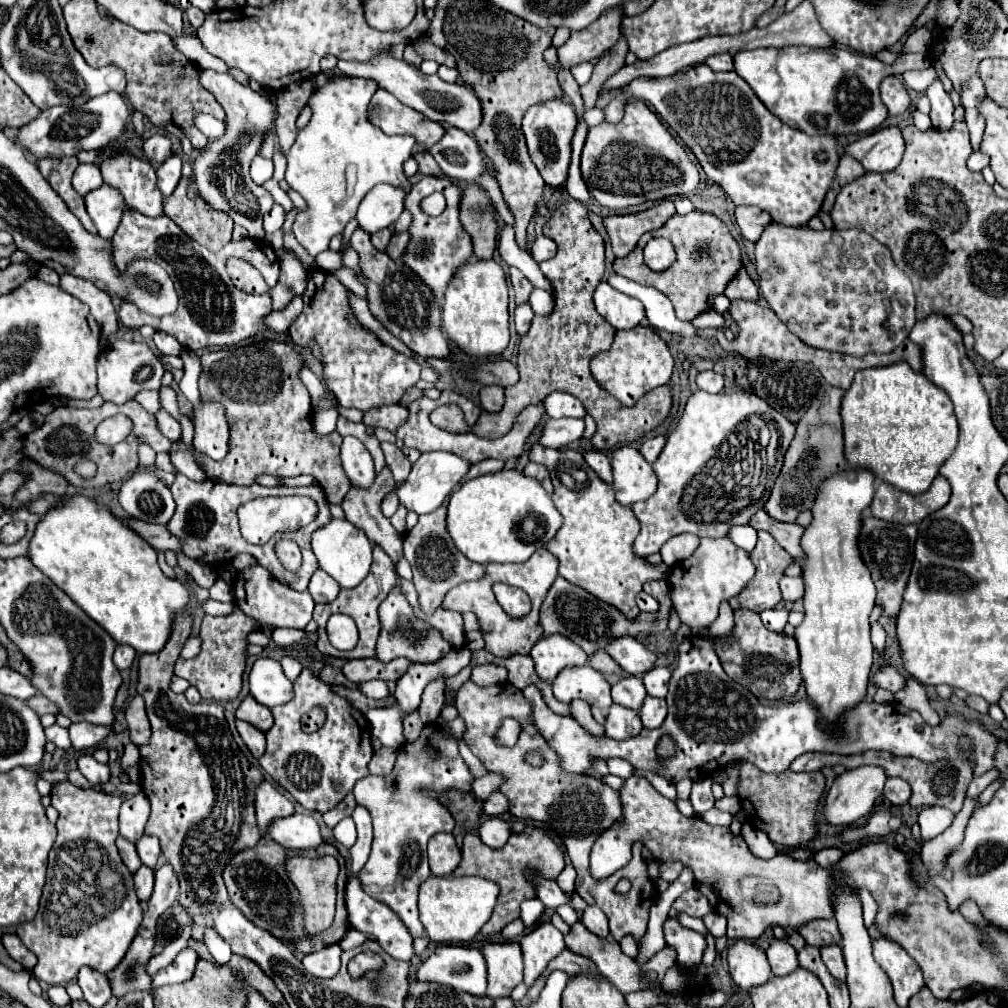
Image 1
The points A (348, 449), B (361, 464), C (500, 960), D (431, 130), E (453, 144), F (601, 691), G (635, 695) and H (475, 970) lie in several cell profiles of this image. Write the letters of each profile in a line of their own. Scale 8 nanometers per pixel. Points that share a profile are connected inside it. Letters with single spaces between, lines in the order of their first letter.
A B
C
D
E
F
G
H

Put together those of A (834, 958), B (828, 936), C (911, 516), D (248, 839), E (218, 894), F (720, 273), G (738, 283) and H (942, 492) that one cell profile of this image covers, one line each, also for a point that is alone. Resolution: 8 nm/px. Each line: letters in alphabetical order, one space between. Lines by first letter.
A
B
C H
D E
F
G

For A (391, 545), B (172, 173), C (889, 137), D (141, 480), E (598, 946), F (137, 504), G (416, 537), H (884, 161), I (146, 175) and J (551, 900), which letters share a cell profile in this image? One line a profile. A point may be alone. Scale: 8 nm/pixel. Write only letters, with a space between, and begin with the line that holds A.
A
B
C H
D F
E
G
I
J

